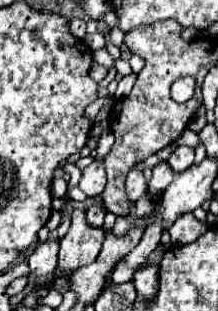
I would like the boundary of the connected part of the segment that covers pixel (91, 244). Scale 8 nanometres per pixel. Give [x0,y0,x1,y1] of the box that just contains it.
[59,209,105,271]

